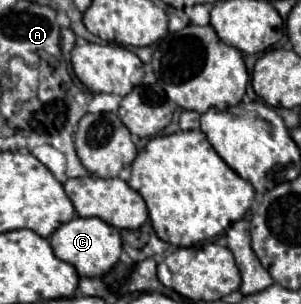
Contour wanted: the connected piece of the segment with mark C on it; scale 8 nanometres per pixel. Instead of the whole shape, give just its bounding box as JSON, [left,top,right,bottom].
[49,216,121,278]

